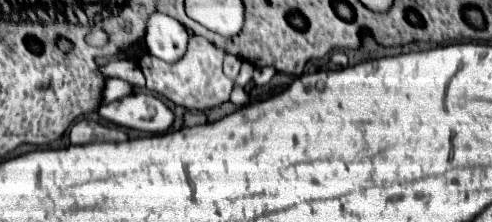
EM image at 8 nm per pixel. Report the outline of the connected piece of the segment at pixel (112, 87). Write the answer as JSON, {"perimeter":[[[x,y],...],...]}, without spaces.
{"perimeter":[[[108,78],[106,80],[106,86],[104,86],[104,100],[102,104],[108,104],[108,102],[114,102],[120,98],[120,90],[118,90],[118,80],[116,78]]]}

